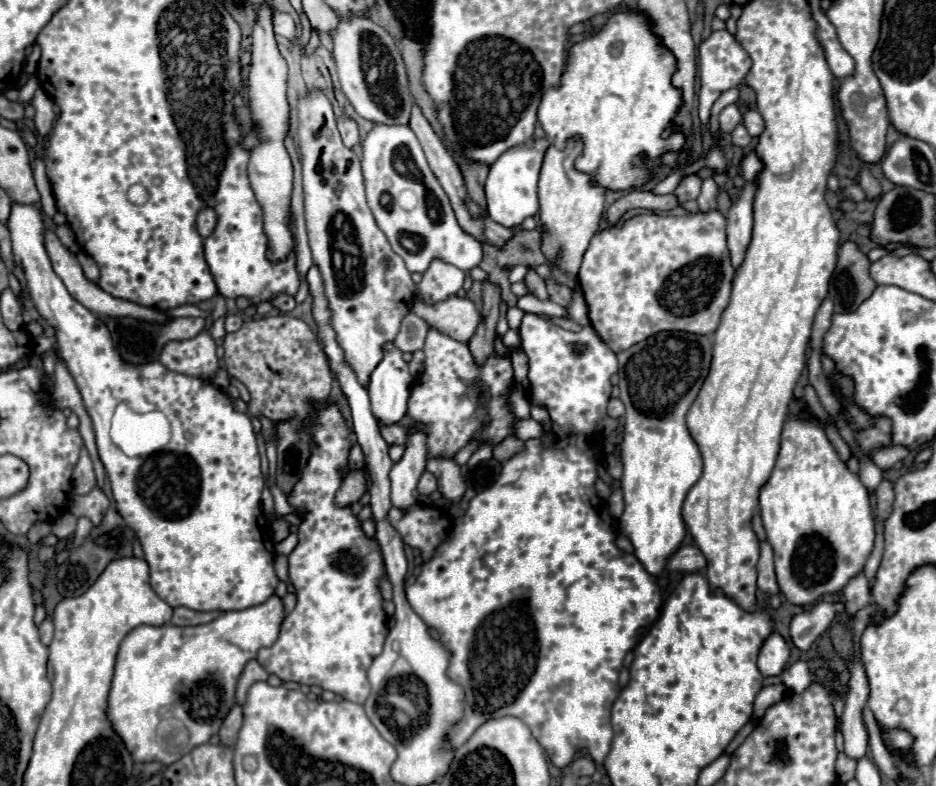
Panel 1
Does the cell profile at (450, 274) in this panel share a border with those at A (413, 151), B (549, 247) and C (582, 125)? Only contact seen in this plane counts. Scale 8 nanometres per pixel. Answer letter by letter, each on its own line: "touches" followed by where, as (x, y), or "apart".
A: touches (445, 262)
B: apart
C: apart

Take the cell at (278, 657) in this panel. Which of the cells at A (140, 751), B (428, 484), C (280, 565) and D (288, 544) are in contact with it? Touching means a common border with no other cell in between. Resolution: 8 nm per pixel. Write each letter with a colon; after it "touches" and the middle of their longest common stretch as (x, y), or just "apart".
A: touches (275, 639)
B: apart
C: touches (288, 568)
D: touches (297, 543)

